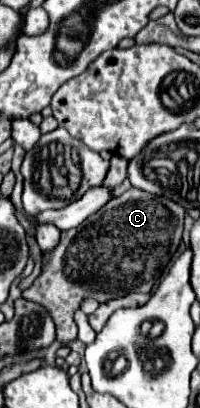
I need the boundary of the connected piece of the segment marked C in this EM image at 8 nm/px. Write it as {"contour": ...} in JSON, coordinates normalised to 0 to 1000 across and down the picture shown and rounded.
{"contour":[[[660,458],[600,483],[550,488],[400,556],[310,571],[300,600],[210,630],[210,669],[130,708],[120,728],[230,752],[280,797],[280,831],[340,841],[380,831],[360,772],[410,733],[460,728],[520,743],[640,723],[690,699],[700,718],[740,718],[800,689],[890,615],[910,556],[920,512],[890,498]]]}

